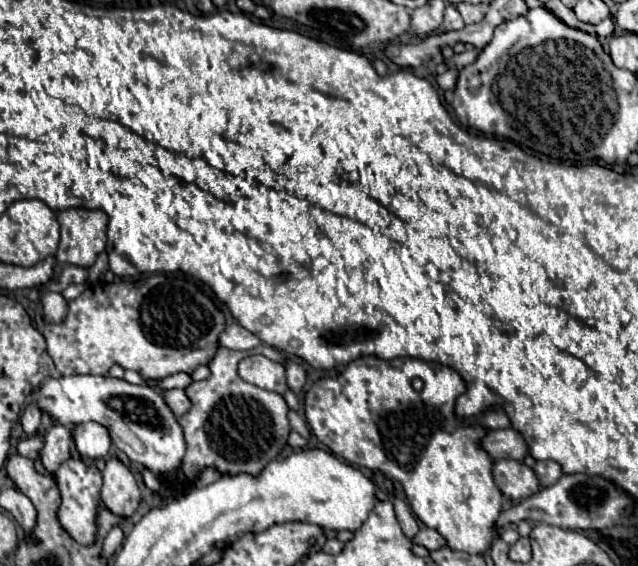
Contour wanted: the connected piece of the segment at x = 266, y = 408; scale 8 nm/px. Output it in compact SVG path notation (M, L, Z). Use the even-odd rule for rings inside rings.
M220 347L208 365L212 371L210 379L194 381L186 389L186 395L192 401L192 409L178 419L184 427L188 445L180 467L180 483L192 483L204 467L216 467L228 475L240 471L258 475L264 465L276 459L276 455L286 445L290 425L286 419L288 405L284 397L238 377L238 363L242 359L244 351Z

